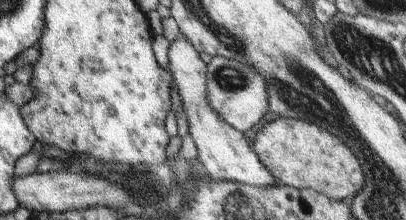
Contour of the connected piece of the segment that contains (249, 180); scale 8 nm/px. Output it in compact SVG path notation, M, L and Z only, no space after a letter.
M180 34L178 38L171 43L169 52L170 70L174 76L174 83L178 87L178 92L182 97L183 110L188 119L190 136L194 139L194 144L198 147L198 159L206 169L206 175L210 181L233 181L236 183L245 183L256 187L270 187L276 184L277 179L264 167L256 152L248 146L246 138L242 132L235 130L230 124L222 121L222 118L207 104L205 98L205 85L207 80L207 65L200 59L199 53L183 38Z

